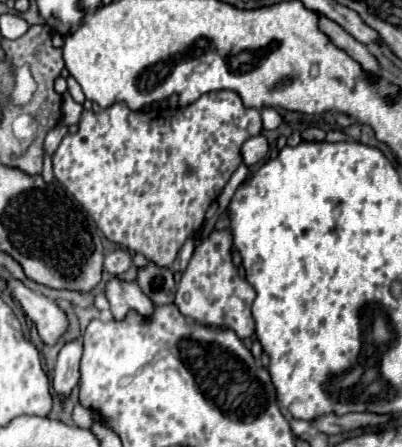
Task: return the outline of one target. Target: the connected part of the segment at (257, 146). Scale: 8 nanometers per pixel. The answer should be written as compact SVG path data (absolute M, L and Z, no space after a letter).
M262 134L250 138L250 140L242 146L242 158L244 158L244 164L248 164L248 166L260 164L260 162L266 158L268 150L270 150L270 144L268 144L268 140L266 140Z

